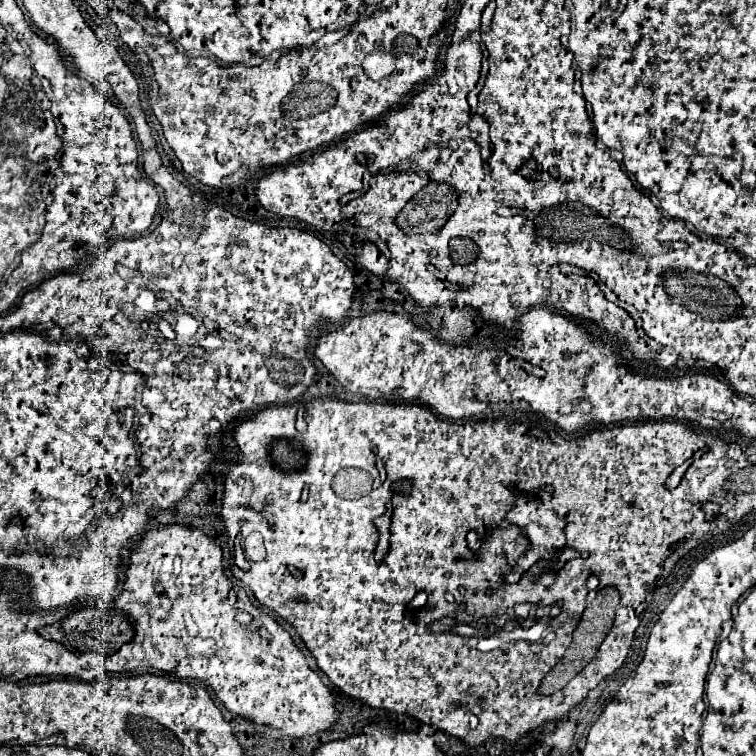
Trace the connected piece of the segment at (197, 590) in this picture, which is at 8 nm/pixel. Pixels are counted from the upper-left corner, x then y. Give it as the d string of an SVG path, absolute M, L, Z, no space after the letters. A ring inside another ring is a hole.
M171 525L159 531L149 531L131 557L133 557L131 561L133 567L129 565L125 583L133 583L135 587L145 587L145 589L125 589L131 591L127 593L127 599L133 599L127 605L125 599L119 595L119 605L129 613L129 625L133 627L135 635L129 643L121 645L113 653L113 673L131 673L137 667L157 665L161 671L177 679L203 681L209 687L213 687L215 695L231 713L249 717L255 725L279 727L289 737L315 735L317 731L325 731L333 727L337 719L337 711L333 707L333 697L329 689L323 685L319 675L307 665L305 655L293 643L289 633L285 633L271 615L254 607L246 591L234 586L225 575L221 549L205 533L197 529L187 529L183 525ZM231 589L237 592L235 605L229 604L228 595ZM238 609L249 611L253 621L257 621L257 627L253 623L247 625L239 623L235 619ZM259 627L267 629L271 635L277 633L279 639L277 637L269 639L261 635Z

